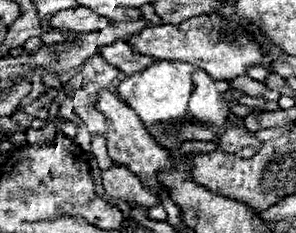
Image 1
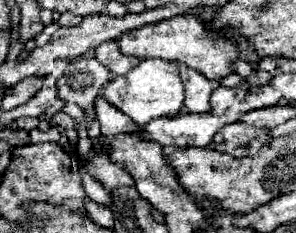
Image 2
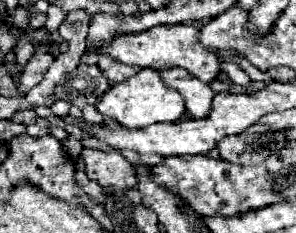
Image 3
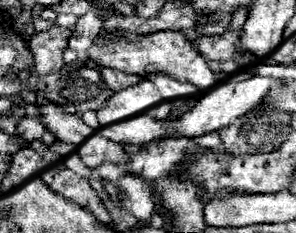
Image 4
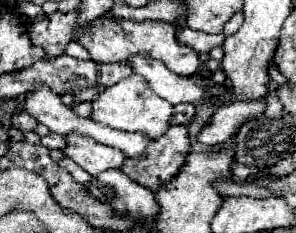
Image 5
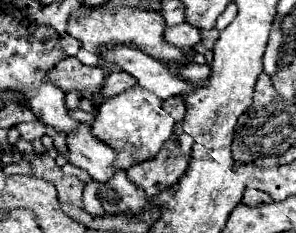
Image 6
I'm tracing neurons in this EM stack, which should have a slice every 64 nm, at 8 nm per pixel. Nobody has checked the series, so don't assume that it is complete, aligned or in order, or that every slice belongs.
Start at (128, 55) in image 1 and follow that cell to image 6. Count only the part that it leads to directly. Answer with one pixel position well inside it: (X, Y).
(117, 83)

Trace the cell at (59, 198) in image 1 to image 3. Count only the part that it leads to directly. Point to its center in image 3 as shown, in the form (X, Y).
(42, 161)

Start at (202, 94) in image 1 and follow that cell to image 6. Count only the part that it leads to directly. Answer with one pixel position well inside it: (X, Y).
(155, 76)

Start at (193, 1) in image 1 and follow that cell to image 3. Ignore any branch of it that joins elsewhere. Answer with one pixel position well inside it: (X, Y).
(153, 0)

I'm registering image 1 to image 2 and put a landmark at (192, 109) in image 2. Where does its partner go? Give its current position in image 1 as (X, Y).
(197, 109)

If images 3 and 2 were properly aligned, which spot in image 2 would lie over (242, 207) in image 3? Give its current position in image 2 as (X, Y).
(240, 201)

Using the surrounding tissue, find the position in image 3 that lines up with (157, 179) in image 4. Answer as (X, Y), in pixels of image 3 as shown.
(162, 191)

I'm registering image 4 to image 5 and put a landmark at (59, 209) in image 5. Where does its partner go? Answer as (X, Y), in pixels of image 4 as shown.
(55, 200)

